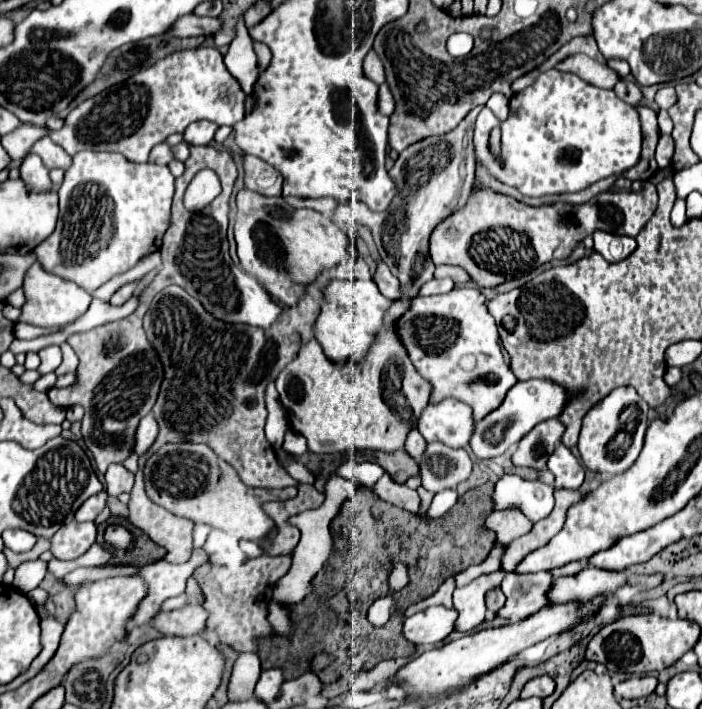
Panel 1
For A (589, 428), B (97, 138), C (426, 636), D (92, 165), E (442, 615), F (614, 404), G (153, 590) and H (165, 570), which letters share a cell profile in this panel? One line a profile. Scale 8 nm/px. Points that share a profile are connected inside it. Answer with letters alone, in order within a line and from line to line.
A F
B
C E
D
G H

